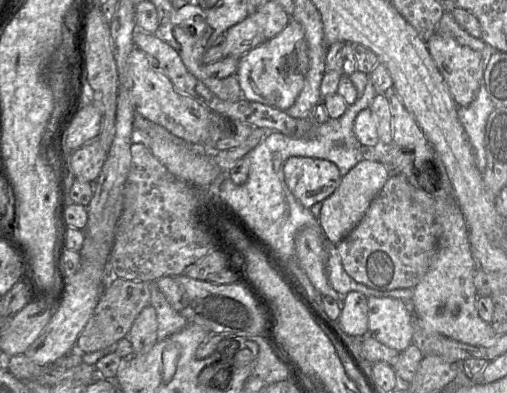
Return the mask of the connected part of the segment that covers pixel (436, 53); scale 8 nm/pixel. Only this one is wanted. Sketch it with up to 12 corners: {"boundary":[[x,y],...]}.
{"boundary":[[454,38],[426,45],[456,105],[482,85],[487,55]]}

